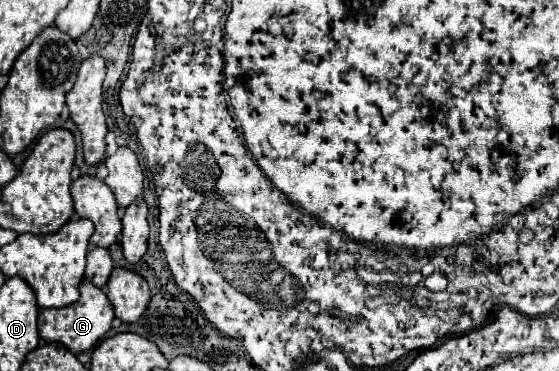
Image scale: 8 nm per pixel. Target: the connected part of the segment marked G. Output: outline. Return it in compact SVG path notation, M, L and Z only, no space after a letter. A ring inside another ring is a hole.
M83 280L79 286L79 292L81 292L81 298L75 304L39 312L39 336L45 342L57 342L57 344L67 346L69 350L73 350L73 354L91 350L111 328L113 318L115 318L113 304L109 302L109 298L105 296L105 292L101 288L97 288L89 280Z

